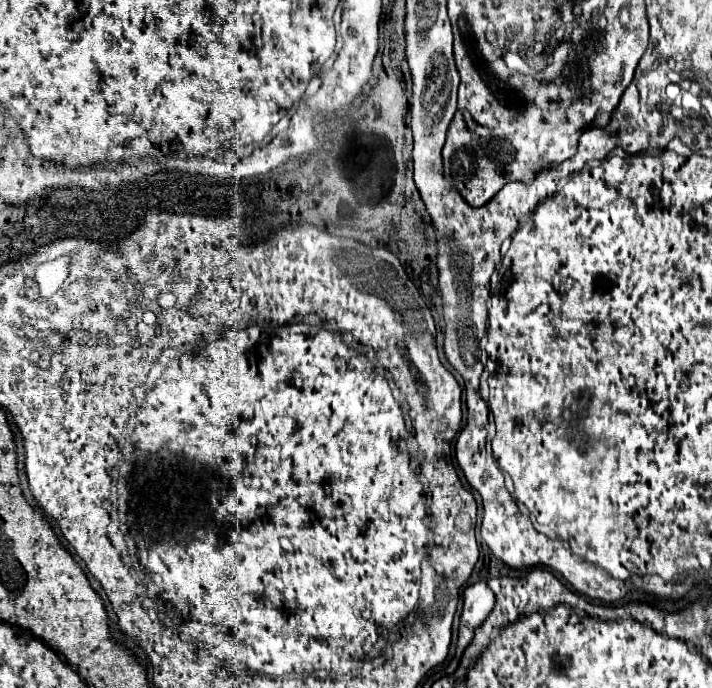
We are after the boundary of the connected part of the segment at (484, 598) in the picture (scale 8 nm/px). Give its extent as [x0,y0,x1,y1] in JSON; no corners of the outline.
[459,582,495,654]

